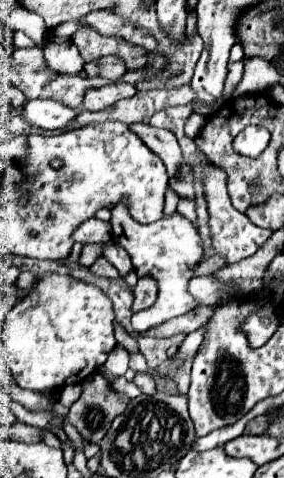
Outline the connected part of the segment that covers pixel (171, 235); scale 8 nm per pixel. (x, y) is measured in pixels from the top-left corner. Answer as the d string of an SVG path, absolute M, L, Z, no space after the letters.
M117 205L117 209L113 209L111 227L113 227L113 241L129 253L137 277L139 279L153 277L159 287L155 305L135 313L133 317L133 329L137 333L149 331L173 317L185 315L199 305L189 293L187 283L193 277L193 269L201 263L203 243L197 229L185 217L175 213L173 217L161 217L155 223L139 225L137 221L133 221L133 217L129 217L129 211L125 209L125 205Z

